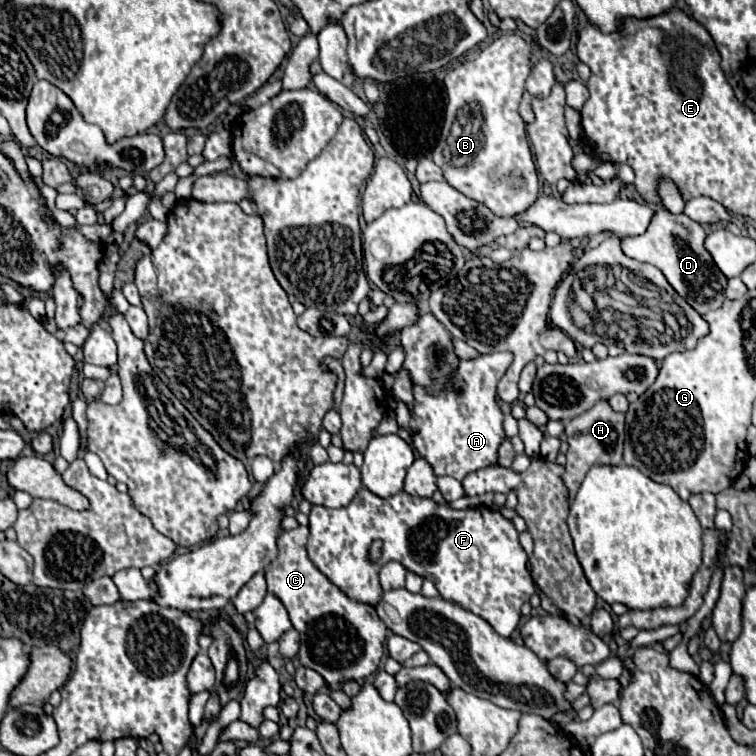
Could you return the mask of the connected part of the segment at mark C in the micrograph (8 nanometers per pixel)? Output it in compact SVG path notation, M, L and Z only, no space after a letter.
M308 528L284 530L278 538L278 558L268 564L266 582L268 592L280 598L290 614L292 626L300 636L298 660L302 666L316 670L328 686L338 686L348 680L364 680L378 670L384 654L386 626L380 622L376 610L370 604L348 598L336 588L308 558L306 554Z

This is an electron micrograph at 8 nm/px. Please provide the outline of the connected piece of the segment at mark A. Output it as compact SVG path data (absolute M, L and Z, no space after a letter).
M494 352L494 354L482 354L474 360L460 360L458 372L452 376L454 388L458 388L460 392L440 392L438 396L430 396L424 388L414 386L414 412L410 422L410 430L414 432L414 448L420 452L420 456L424 456L432 464L436 476L452 476L456 480L462 480L472 470L496 464L498 458L496 452L506 434L502 428L504 416L494 398L496 398L496 384L510 366L510 362L512 362L510 352Z

